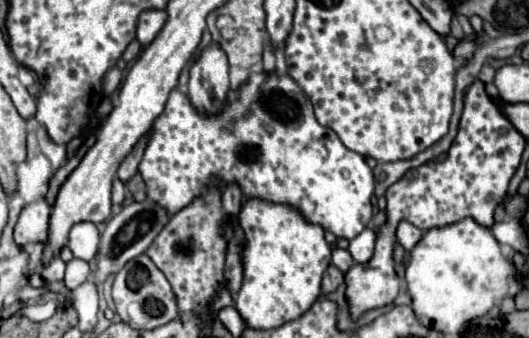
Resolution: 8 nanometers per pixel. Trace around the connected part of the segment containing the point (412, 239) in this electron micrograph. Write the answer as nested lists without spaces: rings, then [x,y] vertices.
[[[405,220],[399,222],[399,226],[397,226],[397,242],[405,250],[411,250],[421,240],[421,236],[423,236],[423,232],[417,226],[413,226],[413,224],[405,222]]]

